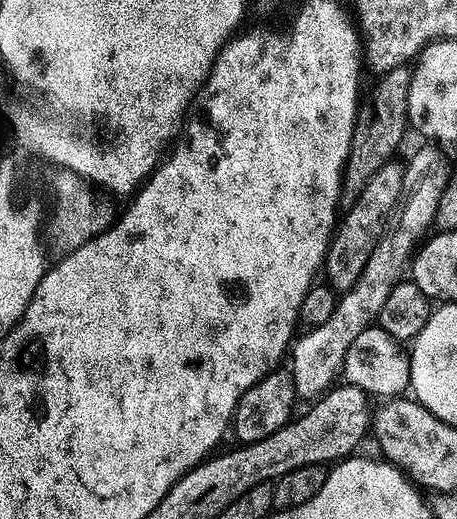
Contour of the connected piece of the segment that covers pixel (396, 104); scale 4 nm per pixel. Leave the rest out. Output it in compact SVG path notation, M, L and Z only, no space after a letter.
M404 66L394 68L382 73L375 84L375 97L371 104L375 107L375 117L371 120L368 128L356 126L351 139L351 153L347 159L347 169L343 172L343 195L344 201L355 200L361 190L365 190L365 182L381 170L390 160L396 159L395 151L403 140L403 135L409 132L409 121L407 119L407 107L409 106L409 86L411 85L412 69Z

